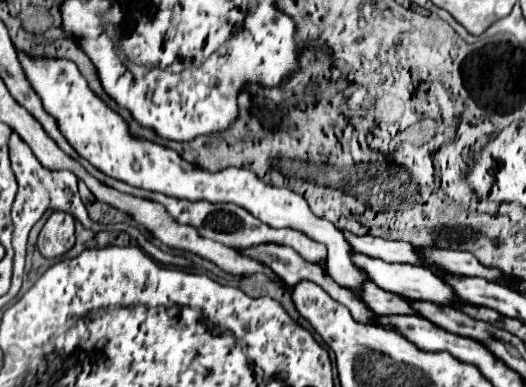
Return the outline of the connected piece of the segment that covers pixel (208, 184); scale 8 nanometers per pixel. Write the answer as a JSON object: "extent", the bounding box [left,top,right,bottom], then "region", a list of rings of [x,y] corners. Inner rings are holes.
{"extent":[17,50,367,288],"region":[[[17,50],[19,64],[31,88],[41,98],[41,104],[47,114],[51,114],[65,136],[65,140],[89,160],[95,168],[123,180],[131,186],[139,186],[151,192],[169,194],[173,198],[185,200],[207,200],[207,202],[233,202],[245,210],[249,210],[261,222],[273,228],[295,228],[305,232],[311,240],[317,240],[327,246],[327,274],[345,288],[361,286],[367,276],[365,272],[357,272],[353,264],[349,264],[349,244],[345,244],[343,232],[335,228],[331,222],[317,218],[305,198],[295,194],[289,188],[277,188],[259,180],[247,168],[223,168],[219,172],[209,172],[195,164],[187,164],[175,150],[149,142],[139,136],[131,136],[129,124],[111,110],[89,86],[87,80],[81,76],[77,66],[71,60],[53,60],[53,58],[33,58],[21,50]]]}

